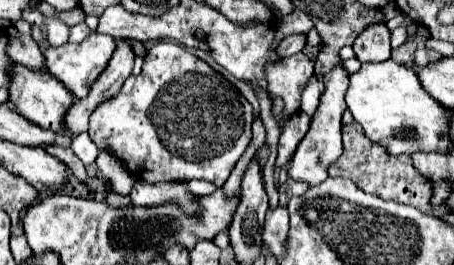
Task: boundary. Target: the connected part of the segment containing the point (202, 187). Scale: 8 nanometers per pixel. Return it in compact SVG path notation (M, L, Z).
M191 180L186 182L188 188L197 195L210 195L216 190L216 185L204 180Z

